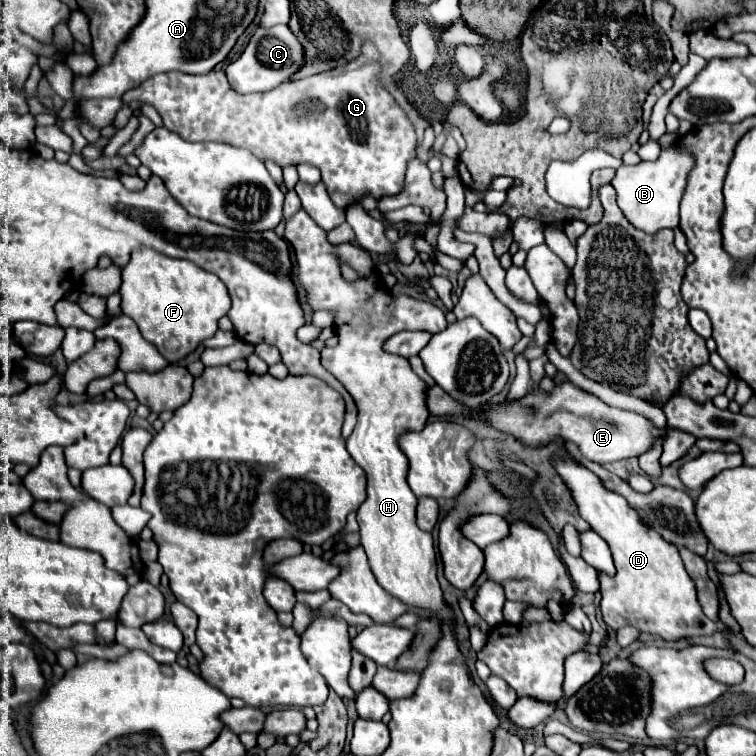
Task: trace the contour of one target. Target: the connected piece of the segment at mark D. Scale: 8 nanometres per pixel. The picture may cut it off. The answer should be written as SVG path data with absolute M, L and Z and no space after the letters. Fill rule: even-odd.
M562 454L552 458L552 466L568 486L574 502L578 504L580 516L608 542L612 550L616 566L614 582L600 582L602 616L610 628L618 630L628 624L646 634L662 636L664 640L710 636L724 630L722 622L710 620L700 610L694 582L684 570L676 546L664 542L656 530L640 520L638 512L620 494L606 490L602 480L588 468L568 460Z

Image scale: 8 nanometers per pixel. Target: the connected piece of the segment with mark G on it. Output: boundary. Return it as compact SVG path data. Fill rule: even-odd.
M364 42L362 46L362 52L358 58L350 60L348 64L342 64L342 66L336 66L328 72L322 72L322 74L316 74L316 76L310 76L310 78L300 78L300 80L290 80L290 82L284 82L280 84L278 88L270 90L265 93L255 94L239 94L236 90L230 88L228 80L226 80L226 74L220 70L212 70L208 74L200 74L200 76L192 76L192 74L182 74L182 72L168 72L168 74L156 74L152 78L148 78L146 82L142 82L138 88L126 92L122 96L122 102L132 102L132 100L140 100L140 102L146 104L152 104L156 110L170 110L174 108L174 114L160 114L162 120L164 120L164 126L176 134L180 134L184 140L188 142L224 142L224 144L232 144L232 146L240 146L240 148L246 148L250 150L256 158L260 160L274 160L278 166L288 166L288 164L302 164L302 162L308 162L312 166L316 166L320 172L322 172L322 180L330 192L330 198L336 202L336 206L342 206L342 208L348 208L350 204L358 202L366 192L370 192L374 198L378 196L384 196L384 194L400 194L402 188L404 188L404 178L406 178L406 166L408 162L416 156L416 134L414 134L414 126L412 122L408 120L406 112L398 106L398 102L394 100L394 96L380 84L380 52L376 50L376 46L372 42Z

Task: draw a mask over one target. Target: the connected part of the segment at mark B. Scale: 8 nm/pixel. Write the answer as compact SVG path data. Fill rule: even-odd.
M674 142L672 148L662 150L656 162L640 162L636 166L620 166L616 176L612 178L612 186L618 194L618 206L632 222L634 228L644 230L646 234L656 234L662 228L678 226L678 204L684 194L684 182L688 178L688 170L692 168L692 156L678 148Z

